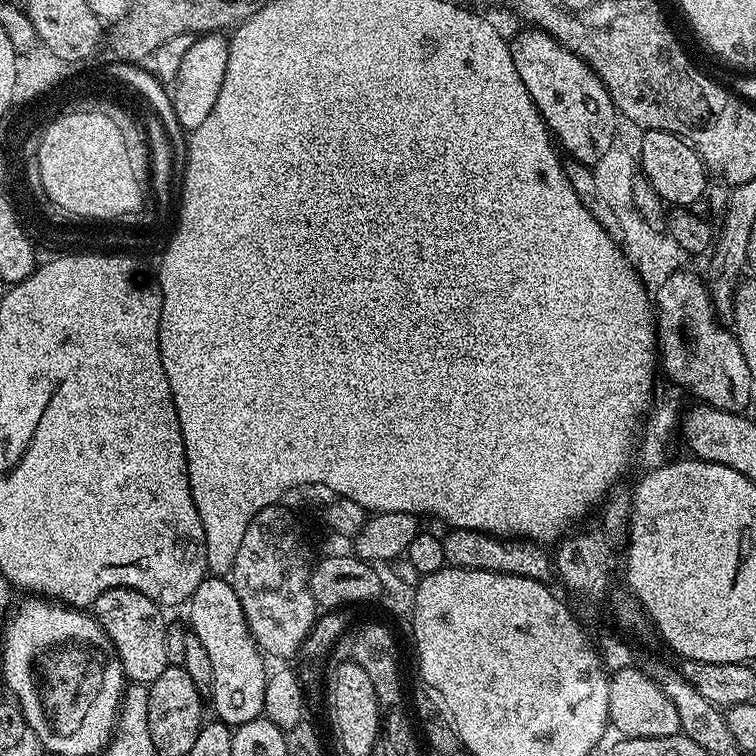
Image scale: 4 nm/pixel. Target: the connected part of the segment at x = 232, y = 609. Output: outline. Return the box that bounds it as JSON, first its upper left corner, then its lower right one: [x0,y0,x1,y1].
[186,574,269,726]

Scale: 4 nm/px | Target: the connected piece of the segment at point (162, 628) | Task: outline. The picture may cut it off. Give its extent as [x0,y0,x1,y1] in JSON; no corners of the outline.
[94,588,170,684]

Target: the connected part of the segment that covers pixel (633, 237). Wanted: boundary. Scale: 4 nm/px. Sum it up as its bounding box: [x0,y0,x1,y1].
[592,117,681,292]

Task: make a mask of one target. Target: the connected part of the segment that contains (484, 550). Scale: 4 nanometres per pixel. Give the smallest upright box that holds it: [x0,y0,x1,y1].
[442,528,554,582]

